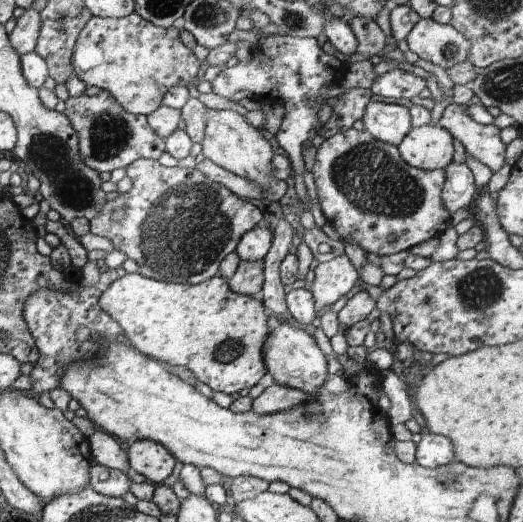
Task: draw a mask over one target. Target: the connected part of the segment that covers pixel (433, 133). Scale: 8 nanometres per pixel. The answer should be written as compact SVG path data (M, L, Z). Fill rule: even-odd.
M438 124L414 128L397 145L407 164L423 170L445 169L454 157L454 137Z

